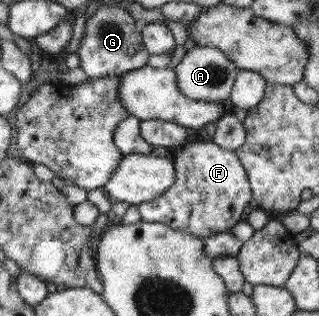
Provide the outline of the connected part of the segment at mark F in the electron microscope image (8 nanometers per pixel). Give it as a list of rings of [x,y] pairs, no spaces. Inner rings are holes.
[[[213,141],[187,142],[173,159],[175,184],[161,196],[137,206],[141,220],[167,224],[203,239],[229,231],[241,221],[245,207],[252,205],[253,200],[247,171],[234,151],[225,150]]]

